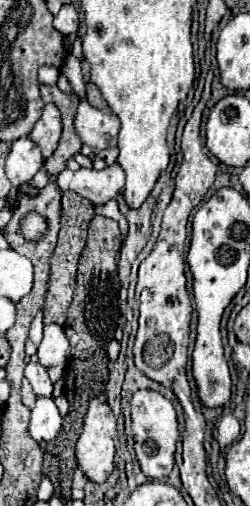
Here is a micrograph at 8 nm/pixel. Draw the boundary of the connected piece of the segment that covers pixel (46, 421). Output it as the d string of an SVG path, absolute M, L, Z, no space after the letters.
M38 398L36 406L32 408L30 418L30 436L36 442L52 440L62 428L62 416L52 398Z

